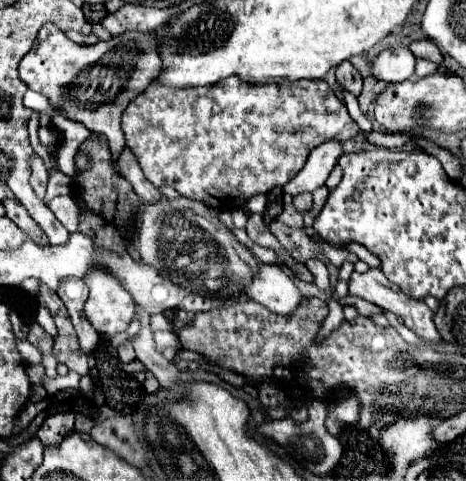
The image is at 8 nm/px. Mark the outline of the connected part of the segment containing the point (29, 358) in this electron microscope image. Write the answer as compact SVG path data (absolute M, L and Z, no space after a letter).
M18 339L17 348L18 351L20 351L20 355L22 355L22 359L24 359L26 363L40 363L40 353L38 353L38 348L34 347L34 345L26 339Z

